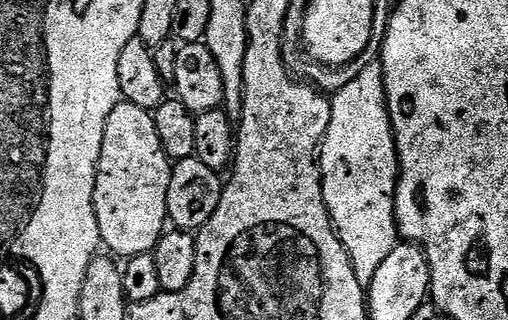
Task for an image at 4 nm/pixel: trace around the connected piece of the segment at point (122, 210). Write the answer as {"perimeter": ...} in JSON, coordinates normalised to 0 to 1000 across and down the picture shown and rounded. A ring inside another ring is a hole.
{"perimeter":[[[238,313],[224,347],[217,347],[217,372],[209,372],[185,572],[193,722],[203,775],[215,794],[254,809],[305,781],[335,691],[331,600],[339,522],[341,506],[331,500],[319,459],[319,434],[311,434],[311,397],[303,397],[299,353]]]}

